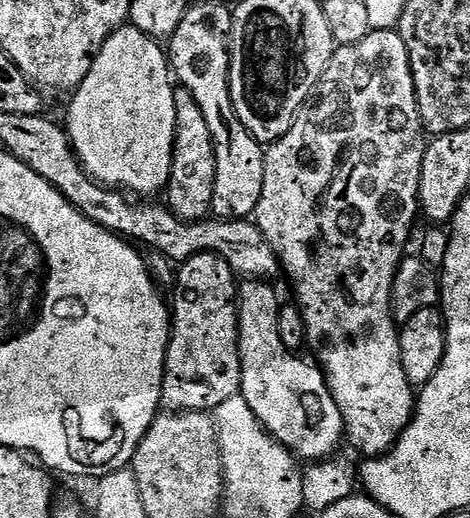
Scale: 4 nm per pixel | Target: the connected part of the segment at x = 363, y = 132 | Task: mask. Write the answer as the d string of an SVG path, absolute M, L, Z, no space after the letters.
M372 30L361 42L356 44L338 45L325 70L322 80L311 93L311 99L304 104L295 117L293 126L280 140L275 141L266 149L263 161L265 162L265 182L261 190L261 202L257 206L253 220L259 225L261 234L275 251L282 271L287 272L291 279L291 288L303 307L303 324L307 327L307 340L315 351L314 359L327 378L327 385L337 402L343 415L343 427L346 439L362 455L367 458L386 456L399 441L399 436L407 428L415 410L417 392L405 376L405 366L401 362L401 346L399 345L400 329L397 327L395 313L391 306L391 295L395 289L395 275L399 273L399 265L405 259L408 251L407 243L411 240L411 227L415 224L415 215L420 215L419 183L423 159L427 153L429 140L425 135L423 120L419 117L419 103L415 93L415 83L409 62L409 50L400 38L398 31L379 32Z

